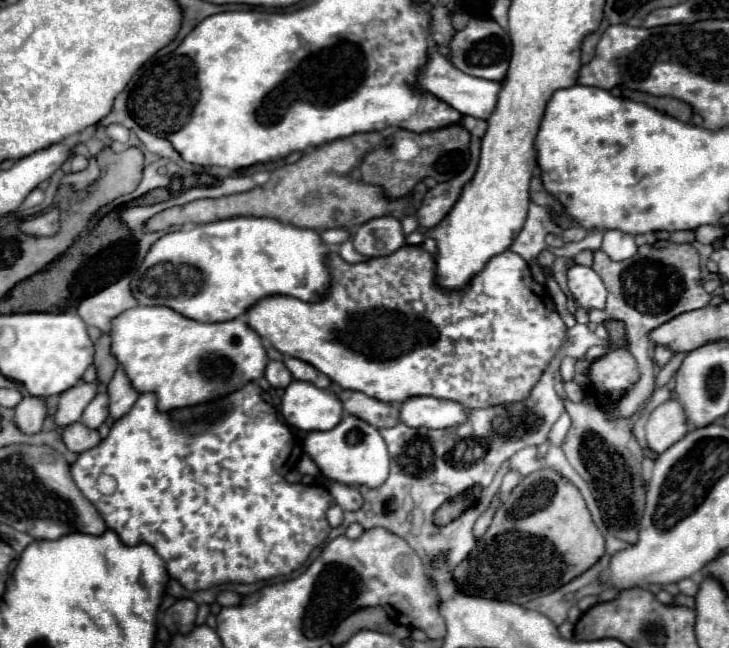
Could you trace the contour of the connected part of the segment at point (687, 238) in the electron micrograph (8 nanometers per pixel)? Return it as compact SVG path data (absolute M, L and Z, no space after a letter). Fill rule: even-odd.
M656 231L656 239L666 239L672 243L692 243L694 233L692 231Z

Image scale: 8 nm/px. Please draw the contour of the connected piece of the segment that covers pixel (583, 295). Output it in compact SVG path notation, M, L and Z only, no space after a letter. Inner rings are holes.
M582 265L570 267L568 269L568 289L578 299L584 311L604 309L606 287L602 279L590 267L582 267Z

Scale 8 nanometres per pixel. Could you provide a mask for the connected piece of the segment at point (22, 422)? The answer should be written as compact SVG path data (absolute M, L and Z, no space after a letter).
M24 397L22 403L16 407L14 421L24 433L38 433L44 425L44 419L48 415L46 401L42 397Z

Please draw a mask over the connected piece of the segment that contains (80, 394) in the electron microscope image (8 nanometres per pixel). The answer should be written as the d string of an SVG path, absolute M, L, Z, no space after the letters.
M92 381L92 383L78 383L72 389L68 389L68 391L62 393L58 409L54 413L58 431L62 431L68 423L80 421L82 411L94 399L94 395L98 393L98 389L100 389L100 383Z

